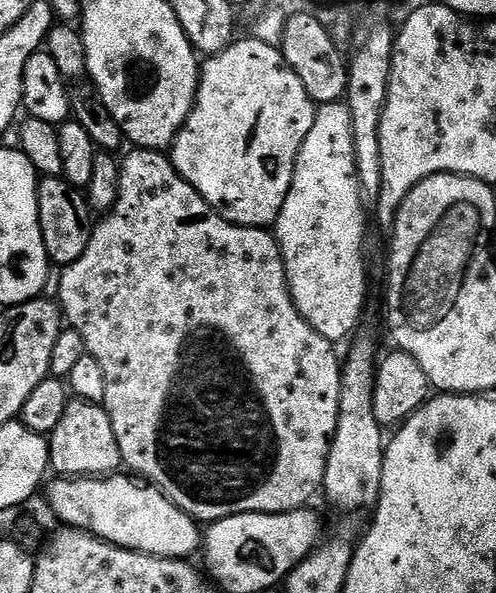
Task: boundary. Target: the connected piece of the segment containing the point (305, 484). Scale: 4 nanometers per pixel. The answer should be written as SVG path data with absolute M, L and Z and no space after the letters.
M141 149L131 150L131 155L126 160L121 160L118 168L118 199L114 202L114 207L107 215L101 216L97 220L98 224L92 227L86 240L84 253L72 265L68 265L61 272L62 280L58 283L57 302L60 310L68 324L69 330L75 331L80 335L86 346L86 354L96 360L104 375L104 397L102 403L106 409L106 416L110 418L112 433L116 433L116 445L120 445L120 457L123 464L135 471L133 474L139 480L145 481L149 486L154 487L161 495L174 505L176 509L183 511L195 521L201 521L209 525L218 519L227 519L233 515L243 515L244 513L260 513L261 515L282 515L285 511L297 511L305 508L306 503L315 494L319 494L322 482L324 481L324 469L328 461L330 452L330 442L334 439L336 425L338 424L338 409L340 401L340 389L342 388L342 369L340 366L340 355L337 355L335 348L327 339L320 337L316 329L312 329L302 319L301 315L294 308L294 303L290 300L290 291L286 288L286 270L282 265L282 255L278 252L278 241L269 230L260 227L238 227L234 223L226 223L220 216L211 213L206 202L187 185L174 169L174 164L170 162L165 154L157 151L144 151Z

